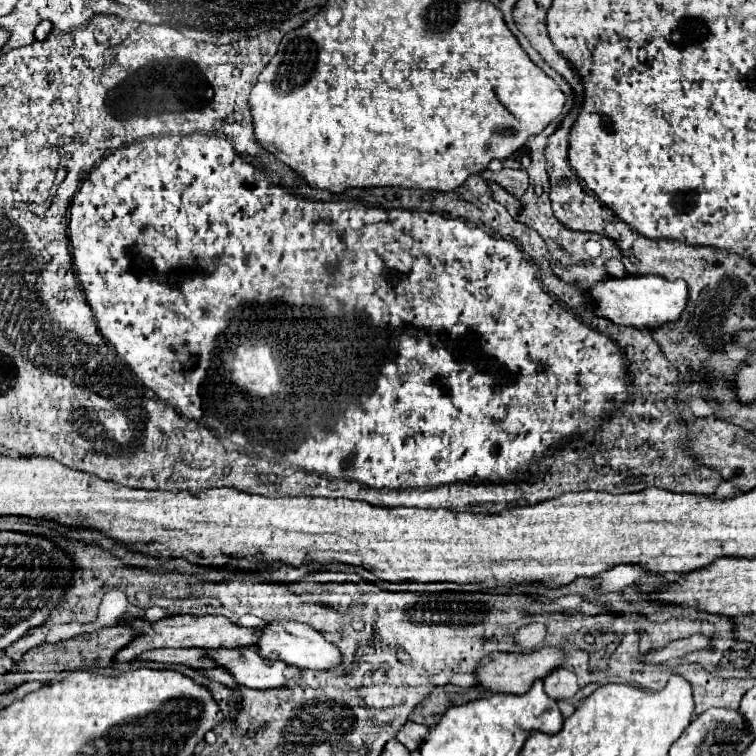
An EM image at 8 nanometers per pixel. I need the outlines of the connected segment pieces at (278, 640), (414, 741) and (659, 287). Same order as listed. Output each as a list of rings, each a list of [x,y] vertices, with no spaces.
[[[272,622],[264,626],[264,636],[258,642],[258,650],[262,656],[270,656],[270,660],[286,660],[290,666],[310,668],[310,670],[330,670],[342,666],[342,652],[338,646],[328,642],[322,632],[308,624],[300,622]]]
[[[406,722],[404,726],[402,726],[402,730],[398,732],[398,740],[402,742],[402,744],[406,744],[408,748],[412,748],[412,750],[416,750],[420,744],[422,744],[422,740],[424,740],[424,736],[426,736],[426,732],[428,732],[430,728],[426,728],[424,724],[416,724],[416,722]]]
[[[626,276],[608,278],[592,286],[590,296],[596,300],[598,316],[604,316],[620,326],[632,326],[640,330],[660,328],[670,322],[678,322],[688,304],[688,286],[684,280],[666,280],[662,276]]]

